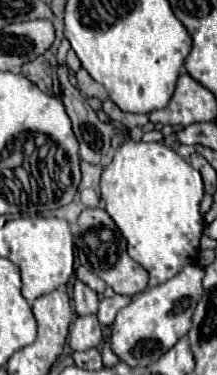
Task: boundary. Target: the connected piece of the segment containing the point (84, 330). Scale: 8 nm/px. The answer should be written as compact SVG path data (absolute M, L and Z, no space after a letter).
M95 314L79 316L69 330L69 344L73 350L87 350L99 346L103 340L103 330Z

